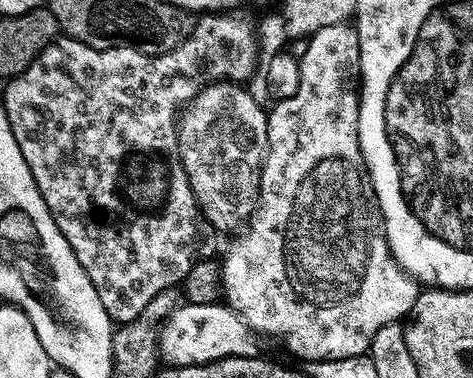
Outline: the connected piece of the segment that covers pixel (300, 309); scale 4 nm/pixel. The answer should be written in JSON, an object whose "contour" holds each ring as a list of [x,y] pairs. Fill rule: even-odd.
{"contour":[[[345,22],[334,26],[322,26],[303,45],[304,53],[299,53],[300,81],[298,90],[285,100],[277,100],[271,106],[268,115],[268,152],[265,154],[263,168],[260,169],[259,199],[255,211],[247,221],[248,233],[240,236],[228,248],[222,259],[220,278],[222,296],[228,307],[233,308],[252,329],[253,333],[264,336],[277,336],[298,359],[303,362],[313,360],[337,360],[363,356],[374,342],[374,334],[382,326],[403,321],[411,313],[414,302],[419,298],[421,289],[392,256],[388,248],[388,239],[384,233],[384,215],[380,212],[380,203],[374,194],[372,179],[368,167],[364,165],[364,155],[360,149],[358,118],[360,117],[360,39],[355,27]]]}

